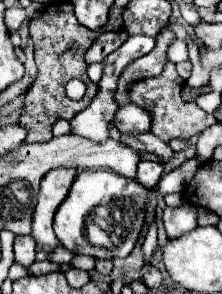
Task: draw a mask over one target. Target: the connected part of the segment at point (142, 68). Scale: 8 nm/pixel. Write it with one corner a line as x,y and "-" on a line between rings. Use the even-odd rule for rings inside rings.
167,26
163,28
163,32
159,32
157,36
157,42
155,42
155,48
141,56
139,60
131,62
125,70
123,70
123,76
119,80
119,88
117,88
117,100
119,104
127,104
127,92
129,92
129,84
133,84
135,80
139,78
151,78
151,76
159,76
167,64
167,48
169,44
175,40
175,34
173,30

